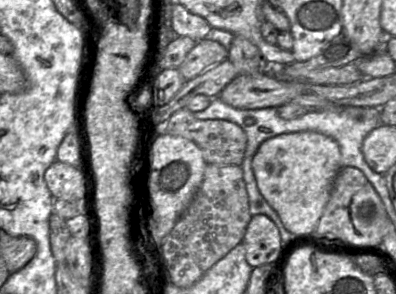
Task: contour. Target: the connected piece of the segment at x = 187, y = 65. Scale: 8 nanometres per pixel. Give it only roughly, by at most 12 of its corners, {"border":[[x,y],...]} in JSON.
{"border":[[197,41],[178,69],[188,81],[226,58],[226,47]]}

